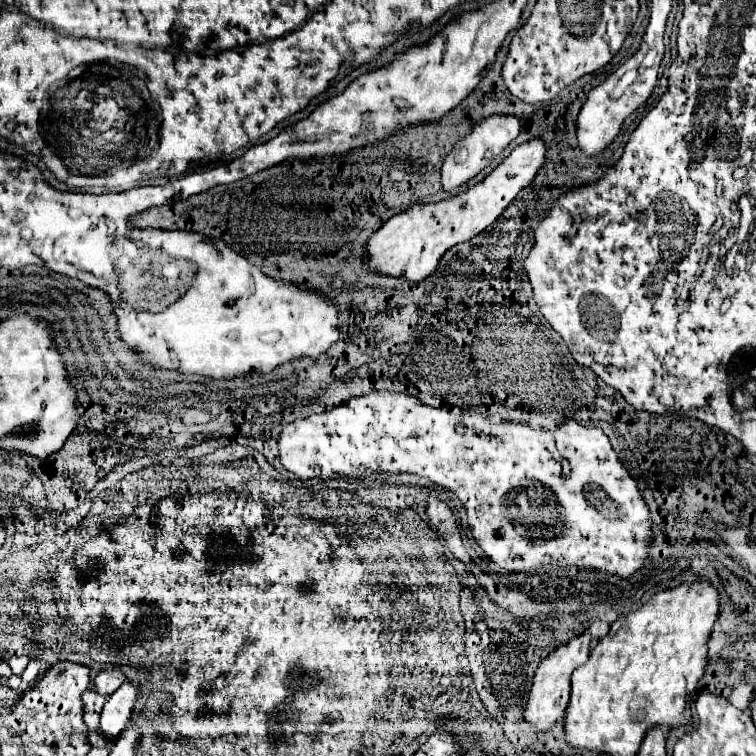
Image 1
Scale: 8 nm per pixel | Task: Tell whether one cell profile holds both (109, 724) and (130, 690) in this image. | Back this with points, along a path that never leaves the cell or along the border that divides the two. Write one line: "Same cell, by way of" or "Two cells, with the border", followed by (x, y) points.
Same cell, by way of (120, 718)

